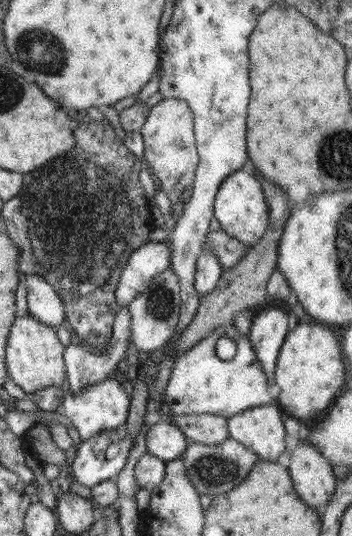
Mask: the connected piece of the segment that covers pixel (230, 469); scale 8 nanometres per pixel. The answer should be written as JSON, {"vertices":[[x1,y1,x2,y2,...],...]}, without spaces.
{"vertices":[[230,437,217,445,205,445,188,440,181,459,185,465,188,480,197,489,198,496,216,496,232,490,248,476,258,460,253,450]]}

